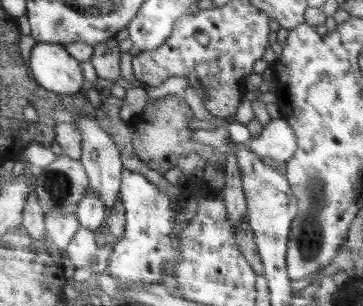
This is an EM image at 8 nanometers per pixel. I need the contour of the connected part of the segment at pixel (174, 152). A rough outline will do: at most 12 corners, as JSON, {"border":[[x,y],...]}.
{"border":[[178,95],[148,100],[153,122],[132,126],[141,162],[163,175],[200,152],[198,124]]}

